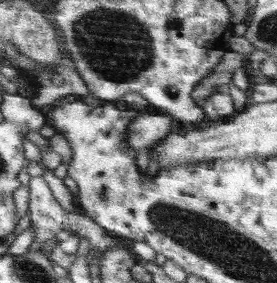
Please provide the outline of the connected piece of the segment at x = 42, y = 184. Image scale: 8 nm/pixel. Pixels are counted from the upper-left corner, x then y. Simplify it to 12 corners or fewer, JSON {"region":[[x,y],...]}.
{"region":[[42,176],[30,178],[29,228],[45,256],[63,231],[99,250],[131,242],[69,214]]}

